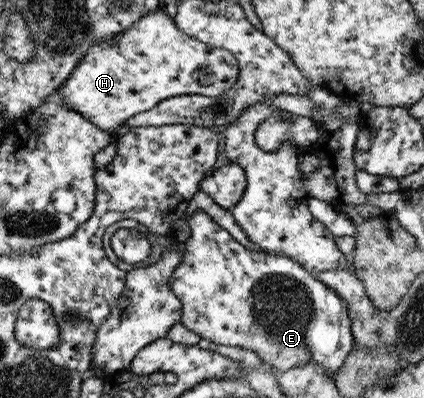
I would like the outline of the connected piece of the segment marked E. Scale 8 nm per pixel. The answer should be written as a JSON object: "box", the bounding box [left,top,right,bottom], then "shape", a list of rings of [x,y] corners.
{"box":[168,211,356,380],"shape":[[[204,211],[192,213],[187,223],[190,238],[184,243],[182,260],[174,268],[168,285],[182,303],[179,323],[214,344],[249,349],[264,364],[282,372],[314,361],[322,365],[333,380],[333,376],[356,344],[350,330],[351,318],[346,301],[335,290],[314,279],[295,259],[242,247],[242,244],[214,223]]]}

